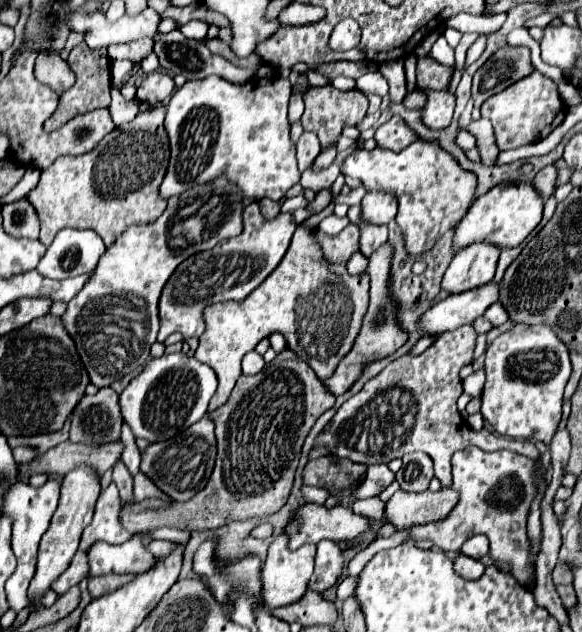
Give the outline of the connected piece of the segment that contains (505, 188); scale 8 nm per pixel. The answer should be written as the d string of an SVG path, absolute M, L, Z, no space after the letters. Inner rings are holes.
M532 180L522 182L504 182L482 194L476 204L470 206L468 214L460 220L456 228L456 248L464 248L474 240L492 242L500 248L518 246L542 220L544 198L536 192Z

